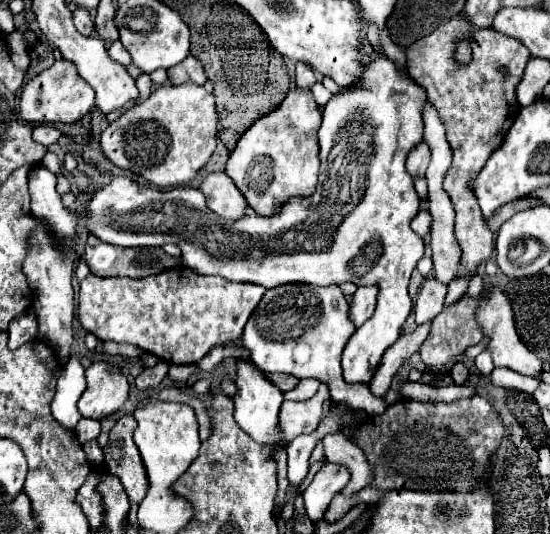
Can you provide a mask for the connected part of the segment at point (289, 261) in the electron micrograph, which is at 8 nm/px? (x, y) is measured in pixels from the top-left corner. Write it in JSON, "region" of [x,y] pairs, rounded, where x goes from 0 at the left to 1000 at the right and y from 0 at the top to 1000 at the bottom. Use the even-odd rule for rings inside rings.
{"region":[[[671,79],[660,82],[660,101],[671,109],[671,116],[660,124],[660,161],[649,157],[642,165],[627,165],[616,176],[605,176],[602,187],[584,199],[584,315],[576,352],[562,371],[565,397],[540,397],[540,375],[533,375],[496,404],[449,401],[445,408],[420,416],[387,401],[373,382],[373,367],[358,352],[322,348],[311,356],[289,356],[249,345],[235,333],[209,333],[202,345],[180,356],[151,356],[151,363],[165,360],[165,371],[155,378],[155,397],[147,401],[162,438],[173,438],[180,449],[205,461],[278,464],[300,461],[307,453],[322,457],[333,472],[333,494],[358,513],[398,513],[424,528],[453,528],[478,539],[500,539],[525,528],[576,536],[620,528],[642,528],[649,536],[685,532],[689,558],[682,588],[645,618],[624,659],[624,708],[635,719],[671,715],[671,700],[678,700],[678,685],[685,685],[693,659],[700,659],[729,629],[733,603],[751,577],[747,556],[740,551],[740,532],[758,487],[769,479],[769,449],[758,446],[744,423],[762,397],[762,367],[751,352],[751,333],[744,333],[736,318],[736,300],[744,285],[769,262],[769,202],[776,199],[776,176],[773,165],[744,142],[740,124],[722,124]],[[642,228],[656,228],[671,251],[656,251],[656,236],[649,236],[649,258],[627,258],[627,243],[635,243]]]}

